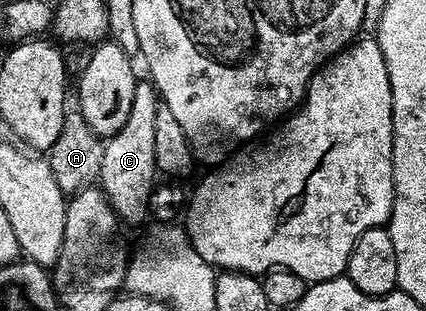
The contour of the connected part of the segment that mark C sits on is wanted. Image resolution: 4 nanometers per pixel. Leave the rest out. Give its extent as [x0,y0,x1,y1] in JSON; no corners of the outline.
[97,81,160,224]

